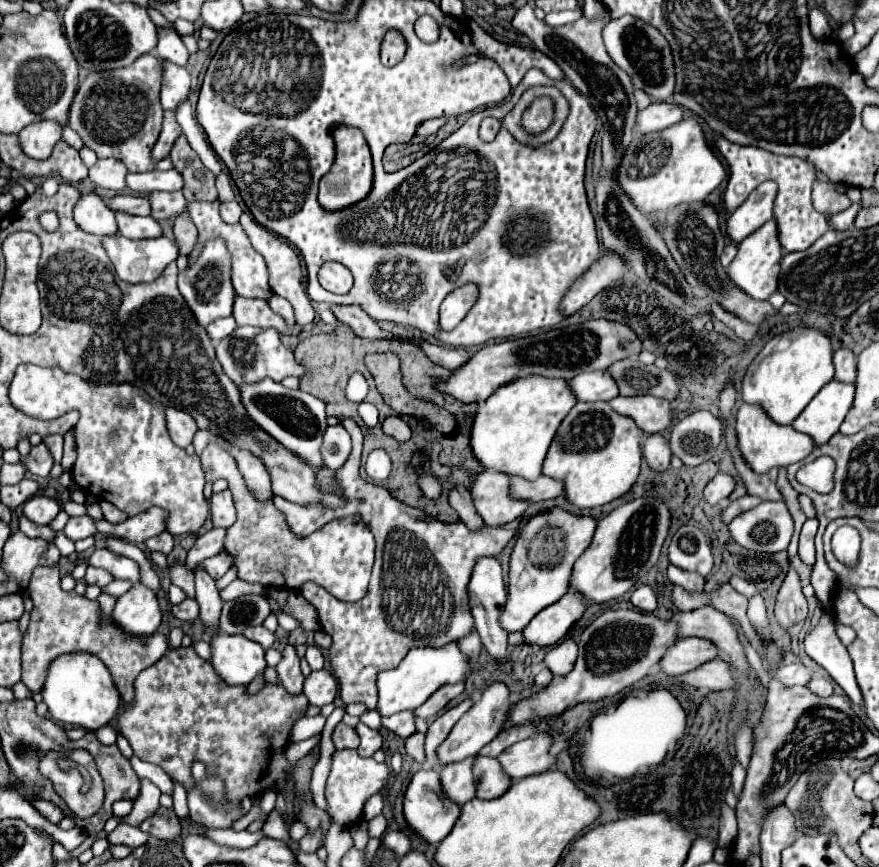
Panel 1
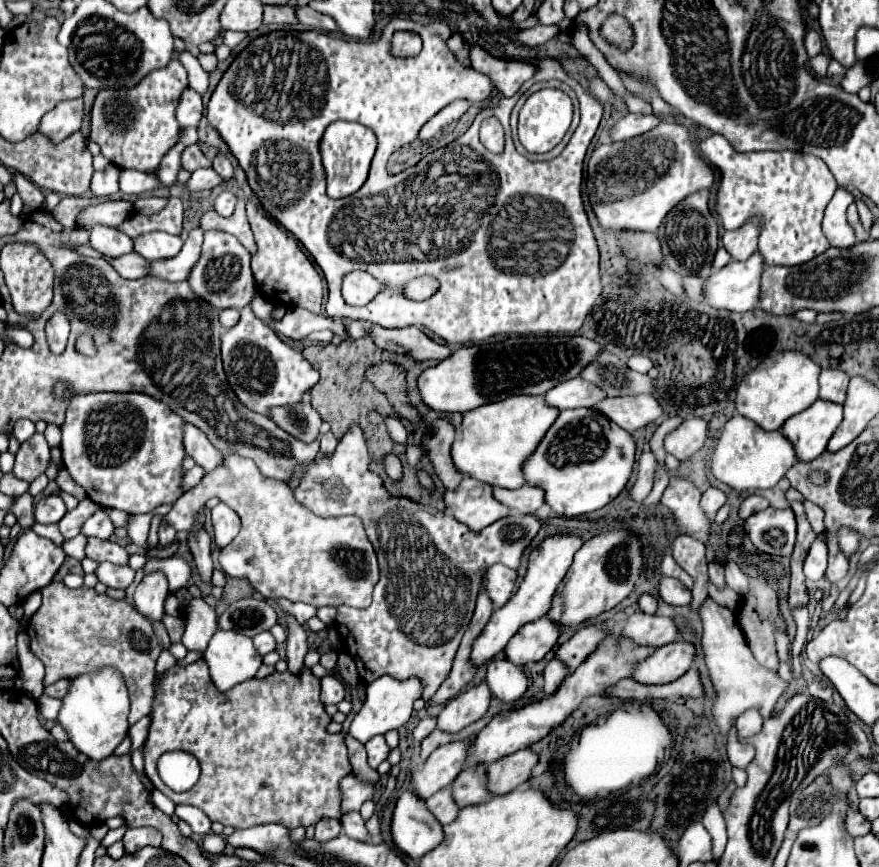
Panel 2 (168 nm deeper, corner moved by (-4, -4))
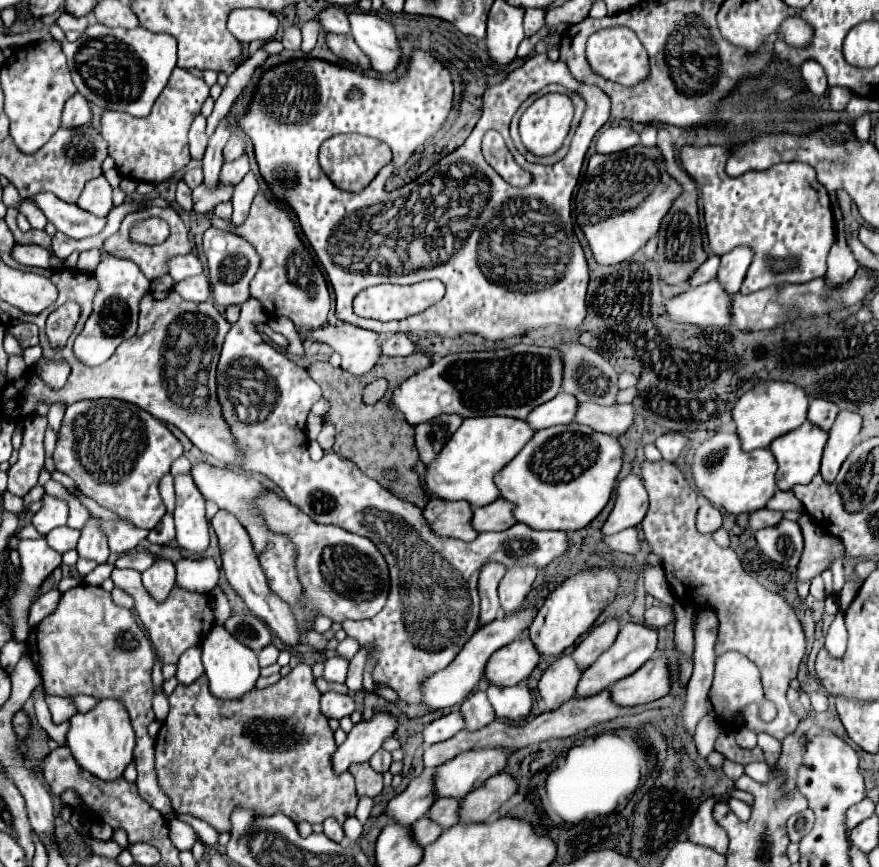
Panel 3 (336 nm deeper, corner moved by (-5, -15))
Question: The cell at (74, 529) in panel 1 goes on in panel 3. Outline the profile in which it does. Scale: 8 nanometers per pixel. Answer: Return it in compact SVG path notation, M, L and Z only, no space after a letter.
M102 522L102 528L108 536L110 550L116 554L126 554L134 550L138 542L148 536L148 530L128 526L126 522Z

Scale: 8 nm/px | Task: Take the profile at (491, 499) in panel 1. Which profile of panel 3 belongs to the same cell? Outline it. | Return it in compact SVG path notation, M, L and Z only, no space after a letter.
M430 498L422 510L422 516L436 536L458 538L464 542L470 542L478 536L470 524L472 508L468 502L446 502L440 498Z

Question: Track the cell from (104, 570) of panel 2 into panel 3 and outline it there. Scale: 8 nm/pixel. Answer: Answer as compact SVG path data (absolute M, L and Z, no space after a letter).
M114 568L112 580L118 588L132 594L132 598L136 602L134 608L136 608L138 620L142 624L152 624L152 630L146 630L146 634L148 634L148 638L156 650L156 656L162 660L162 664L176 664L178 658L188 648L202 644L202 640L214 628L214 612L212 612L210 596L206 592L190 592L190 590L184 590L180 586L174 586L170 596L162 604L156 604L156 600L146 592L138 570Z

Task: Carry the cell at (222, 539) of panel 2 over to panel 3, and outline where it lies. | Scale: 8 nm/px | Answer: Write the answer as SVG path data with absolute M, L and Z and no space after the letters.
M218 512L212 520L210 520L218 542L220 542L220 550L222 550L222 568L226 572L226 580L232 586L232 590L244 600L244 604L248 606L248 610L258 616L262 622L266 622L266 626L276 632L276 636L284 642L284 644L300 644L300 632L298 626L294 622L294 616L290 614L290 608L286 602L282 602L266 584L266 576L258 564L258 558L252 550L252 542L248 532L242 528L242 524L230 514L230 512Z

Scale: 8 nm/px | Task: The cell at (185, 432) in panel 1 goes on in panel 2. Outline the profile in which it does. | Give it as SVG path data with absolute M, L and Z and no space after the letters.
M185 423L183 427L183 447L185 453L191 455L205 471L213 471L223 461L223 453L211 445L205 433L201 433L195 425L189 423Z

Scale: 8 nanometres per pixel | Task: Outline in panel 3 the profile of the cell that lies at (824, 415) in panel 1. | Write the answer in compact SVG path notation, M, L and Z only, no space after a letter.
M808 422L770 444L778 464L776 484L780 490L792 490L798 484L808 484L820 472L820 458L826 440L828 432Z

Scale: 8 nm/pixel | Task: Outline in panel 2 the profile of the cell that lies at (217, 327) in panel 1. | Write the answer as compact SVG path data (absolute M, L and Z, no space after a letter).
M225 309L225 311L219 313L219 321L225 329L231 329L239 321L239 311L237 309Z

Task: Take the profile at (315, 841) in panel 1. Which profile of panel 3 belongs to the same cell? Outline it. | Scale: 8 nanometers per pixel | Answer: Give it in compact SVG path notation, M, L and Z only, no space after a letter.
M328 818L328 820L324 822L324 834L326 834L330 840L334 840L334 842L340 842L340 840L344 838L344 830L342 830L342 826L340 826L334 818Z

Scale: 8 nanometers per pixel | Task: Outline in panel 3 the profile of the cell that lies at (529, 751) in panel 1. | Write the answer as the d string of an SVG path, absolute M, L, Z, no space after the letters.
M506 772L488 778L480 788L468 792L460 800L460 822L486 822L500 808L500 804L504 804L516 790L516 780Z

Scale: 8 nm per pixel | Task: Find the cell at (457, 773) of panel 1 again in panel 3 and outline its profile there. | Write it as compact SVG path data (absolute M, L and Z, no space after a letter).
M420 818L416 820L412 826L412 838L418 846L428 846L430 842L434 842L440 834L442 834L442 828L438 824L434 824L430 818Z

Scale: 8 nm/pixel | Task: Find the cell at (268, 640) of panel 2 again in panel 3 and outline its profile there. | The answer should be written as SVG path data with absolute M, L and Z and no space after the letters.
M270 644L270 646L262 648L262 650L258 652L260 666L270 666L270 664L274 664L274 662L278 660L278 652L280 652L280 650L278 650L274 644Z

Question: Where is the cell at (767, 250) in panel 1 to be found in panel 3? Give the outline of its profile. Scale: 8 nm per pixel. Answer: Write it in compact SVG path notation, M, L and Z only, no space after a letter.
M718 280L688 288L686 292L672 296L664 302L670 320L674 320L676 324L688 324L698 328L726 326L730 320L728 304L730 296L724 292Z

